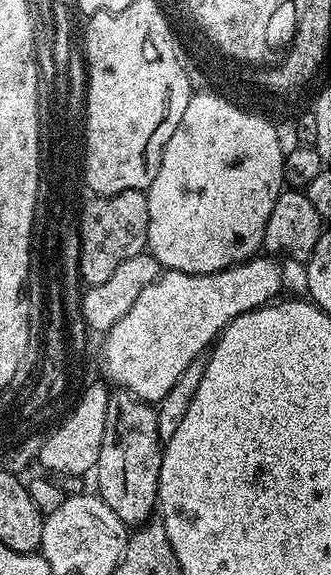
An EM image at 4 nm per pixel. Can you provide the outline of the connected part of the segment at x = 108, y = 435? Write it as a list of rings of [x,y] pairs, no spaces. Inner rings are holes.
[[[125,390],[110,392],[108,414],[104,414],[104,442],[100,442],[100,458],[96,469],[96,492],[112,510],[112,514],[116,514],[116,518],[120,518],[127,526],[145,524],[156,512],[163,450],[158,422],[153,403],[140,400]]]

